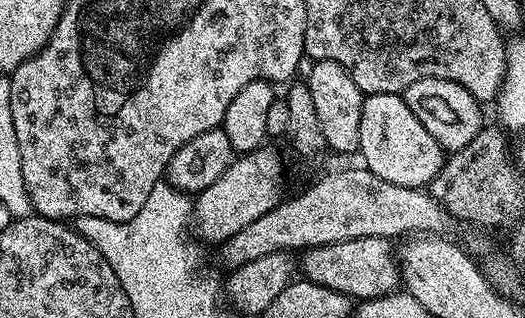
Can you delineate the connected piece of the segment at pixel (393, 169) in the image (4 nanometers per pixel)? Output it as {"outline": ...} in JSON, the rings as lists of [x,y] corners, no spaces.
{"outline":[[[401,94],[366,95],[363,98],[358,151],[366,170],[401,187],[425,188],[440,173],[444,162],[444,148],[424,125],[420,125]]]}

